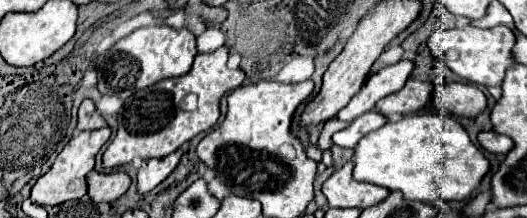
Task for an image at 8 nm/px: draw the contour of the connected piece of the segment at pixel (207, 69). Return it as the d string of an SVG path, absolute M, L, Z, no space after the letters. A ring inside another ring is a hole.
M222 46L222 48L218 48L216 52L210 52L210 54L198 54L196 60L194 60L192 70L186 76L182 76L182 78L168 78L168 80L162 80L162 82L158 82L154 86L148 86L148 88L132 94L126 100L124 108L120 110L120 114L118 114L118 134L108 144L106 152L102 154L104 168L118 168L118 166L130 164L134 158L164 158L164 156L172 154L174 150L178 150L188 140L192 140L196 134L210 130L218 122L222 94L232 92L234 88L238 88L244 82L244 72L242 70L230 70L226 66L226 62L228 62L228 48L226 46ZM188 94L196 94L198 96L198 108L192 110L192 112L186 112L182 108L184 96L188 96Z

